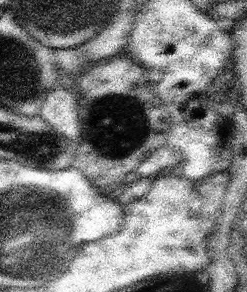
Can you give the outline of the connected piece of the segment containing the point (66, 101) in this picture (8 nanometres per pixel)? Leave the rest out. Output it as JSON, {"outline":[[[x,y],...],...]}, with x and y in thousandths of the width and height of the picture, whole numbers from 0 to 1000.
{"outline":[[[251,291],[202,305],[158,390],[267,476],[300,490],[324,483],[324,387],[308,366],[308,325],[287,305]]]}

